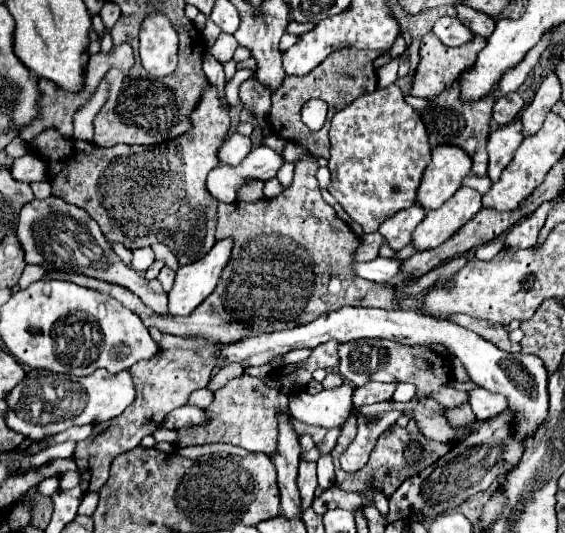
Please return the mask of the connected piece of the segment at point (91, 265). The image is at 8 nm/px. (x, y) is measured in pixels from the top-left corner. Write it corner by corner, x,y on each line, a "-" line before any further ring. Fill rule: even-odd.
50,196
46,200
34,200
22,208
18,222
18,240
26,252
26,264
40,264
46,270
76,272
104,282
126,286
154,312
158,314
168,312
168,296
162,290
160,282
144,280
144,276
138,276
132,268
128,268
114,254
110,242
104,238
100,226
90,218
90,214
74,204
68,204
58,196

